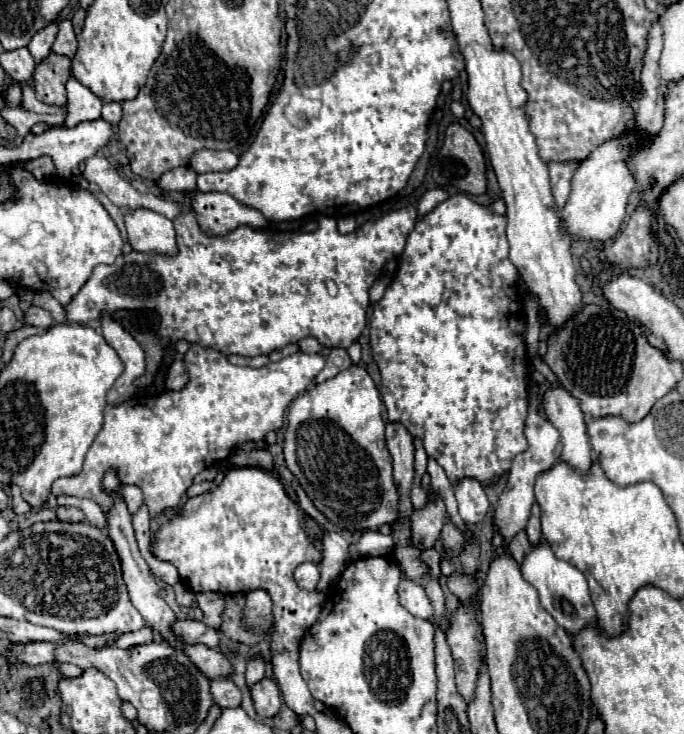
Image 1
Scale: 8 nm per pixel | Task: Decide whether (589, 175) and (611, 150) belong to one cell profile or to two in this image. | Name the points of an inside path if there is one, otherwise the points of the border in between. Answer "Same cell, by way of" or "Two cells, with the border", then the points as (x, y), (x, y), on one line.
Same cell, by way of (600, 162)

